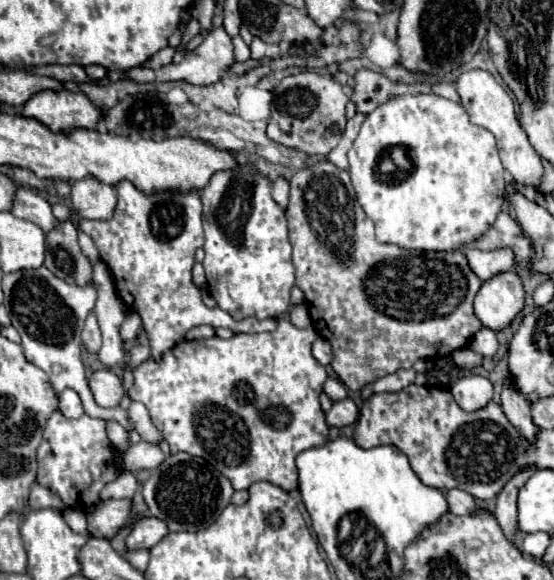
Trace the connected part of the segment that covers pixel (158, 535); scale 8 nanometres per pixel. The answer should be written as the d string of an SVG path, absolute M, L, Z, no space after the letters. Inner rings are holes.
M144 517L140 523L134 525L134 529L130 531L126 543L128 549L150 549L154 547L160 539L164 539L170 533L166 521L156 519L156 517Z

